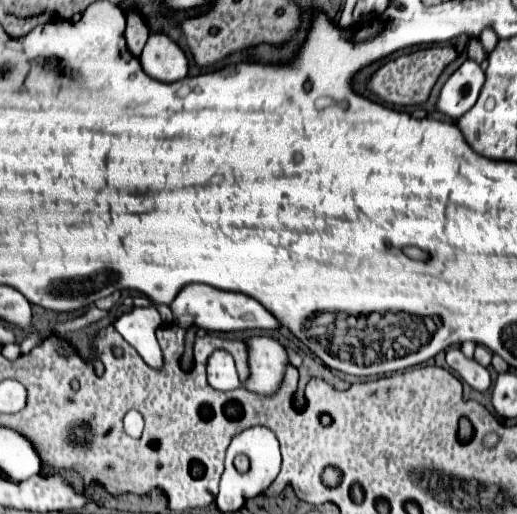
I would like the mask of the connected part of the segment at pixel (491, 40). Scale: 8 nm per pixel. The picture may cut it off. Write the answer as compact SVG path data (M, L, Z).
M486 28L480 33L479 40L482 43L482 47L484 47L486 57L488 57L494 51L496 43L498 43L498 35L491 28Z

